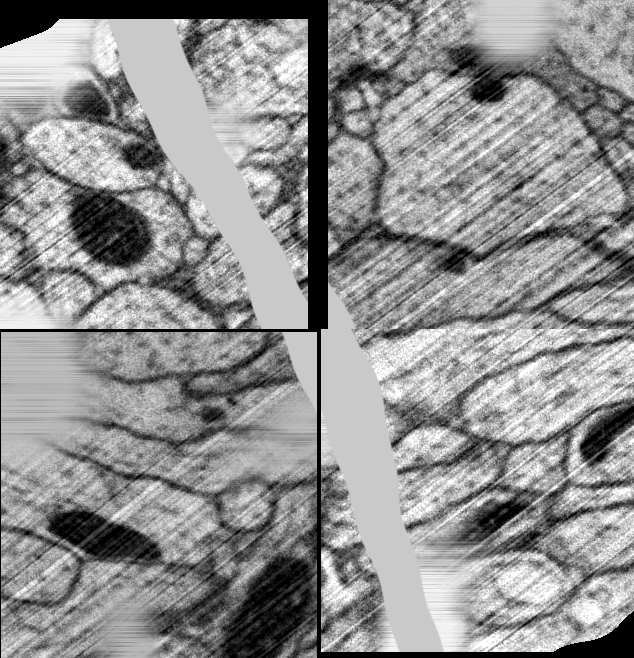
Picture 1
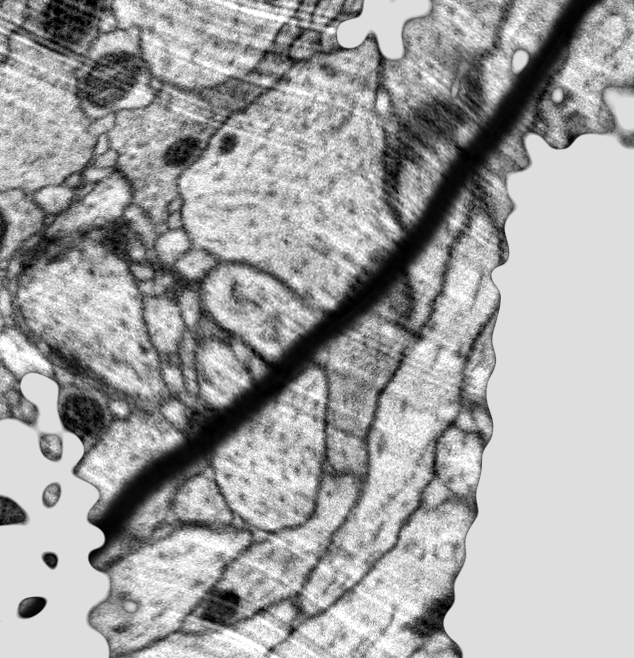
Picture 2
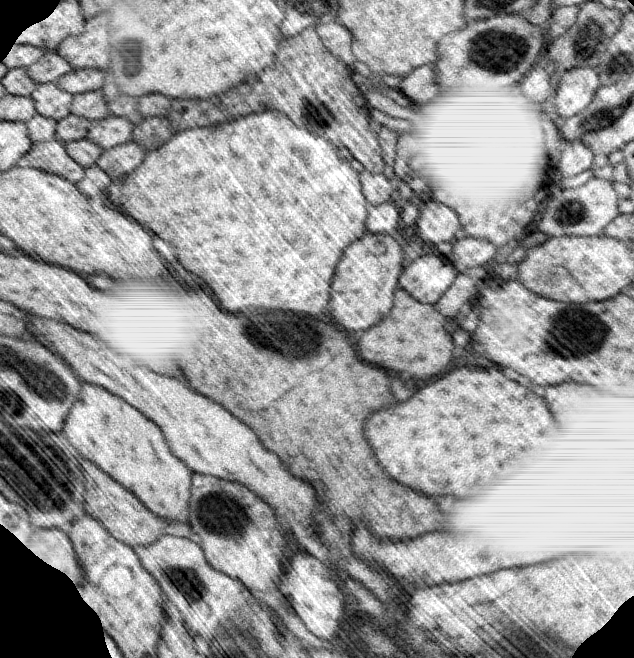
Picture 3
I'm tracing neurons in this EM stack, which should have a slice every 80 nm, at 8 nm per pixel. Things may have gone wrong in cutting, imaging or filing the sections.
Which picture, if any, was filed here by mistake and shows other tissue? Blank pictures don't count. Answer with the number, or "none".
none

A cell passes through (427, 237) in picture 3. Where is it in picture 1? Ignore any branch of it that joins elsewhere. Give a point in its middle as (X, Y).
(265, 136)

